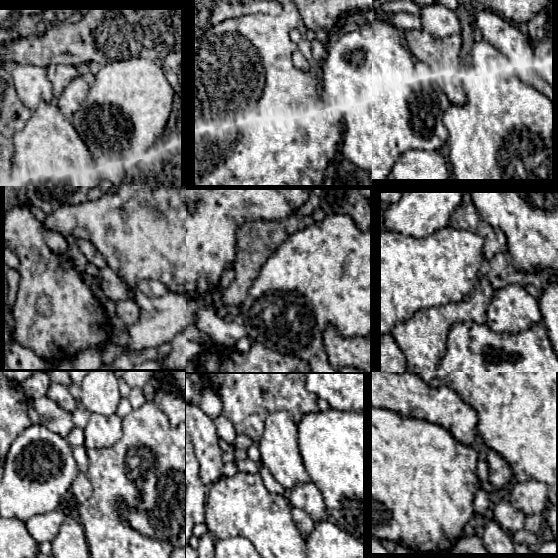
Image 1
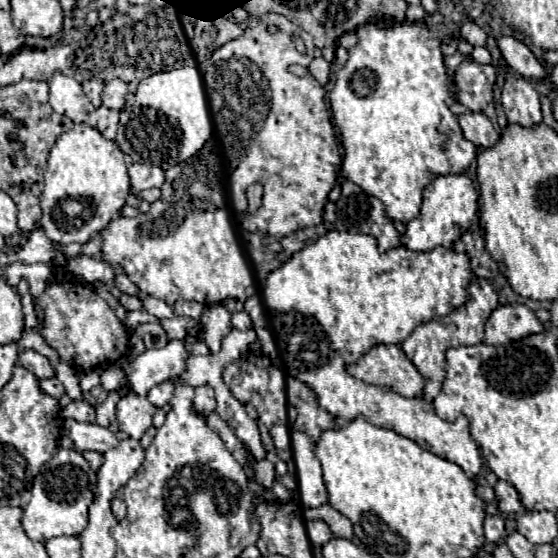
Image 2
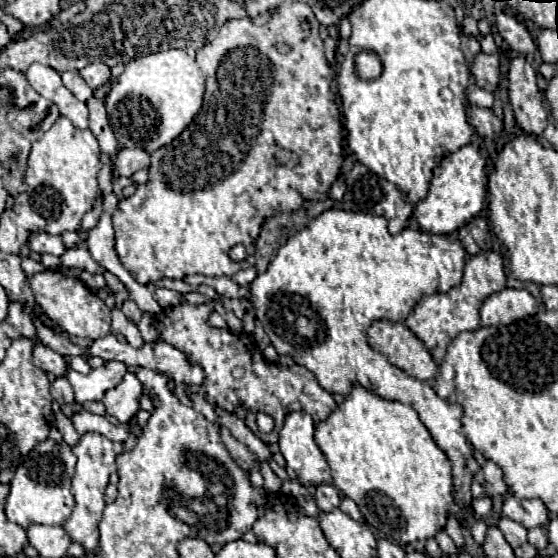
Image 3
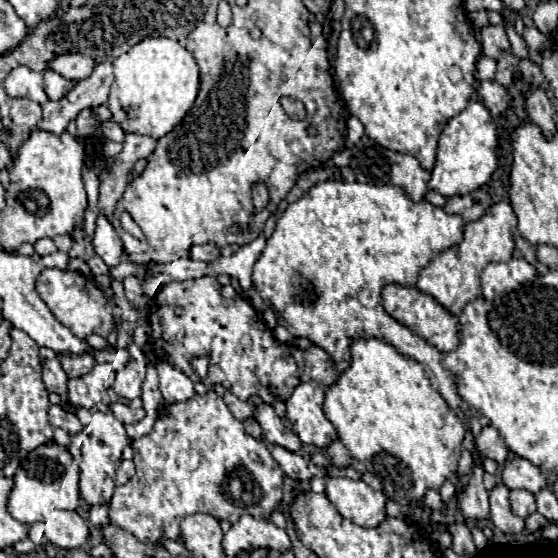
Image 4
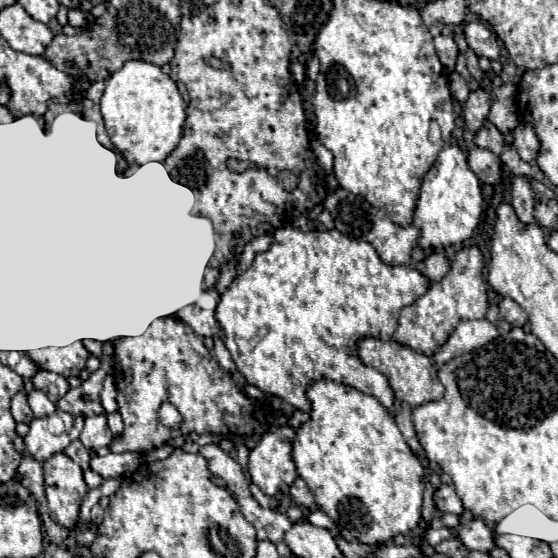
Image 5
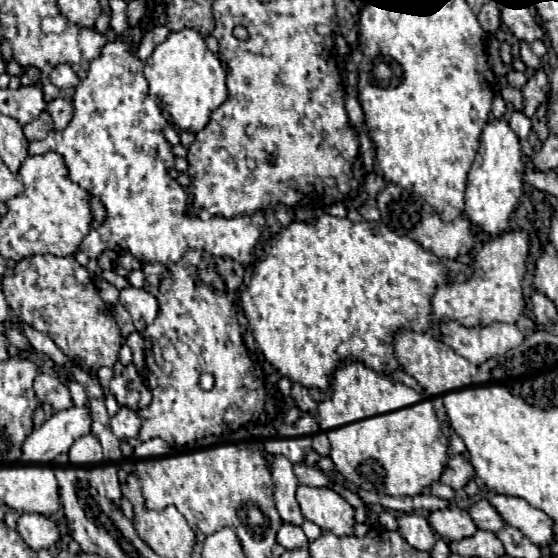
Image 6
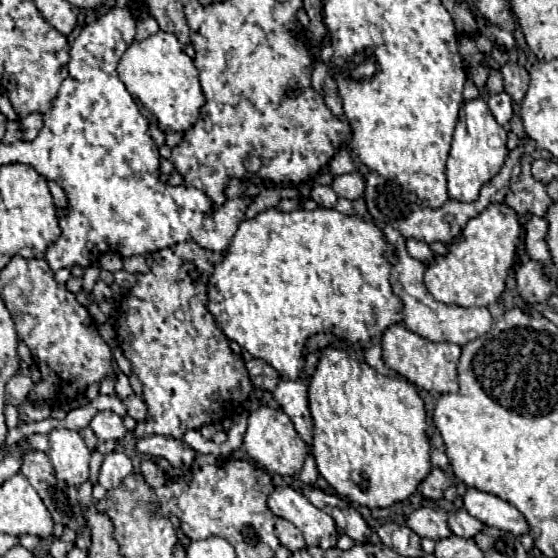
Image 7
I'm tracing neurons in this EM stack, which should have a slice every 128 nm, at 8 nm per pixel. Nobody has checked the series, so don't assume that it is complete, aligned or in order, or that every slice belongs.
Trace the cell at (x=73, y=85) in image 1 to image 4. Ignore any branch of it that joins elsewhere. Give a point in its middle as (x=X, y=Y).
(x=76, y=67)

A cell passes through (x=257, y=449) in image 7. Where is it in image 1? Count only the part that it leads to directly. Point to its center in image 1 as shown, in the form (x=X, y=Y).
(x=279, y=449)

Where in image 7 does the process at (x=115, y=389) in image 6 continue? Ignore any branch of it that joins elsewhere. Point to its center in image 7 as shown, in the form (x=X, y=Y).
(x=136, y=408)

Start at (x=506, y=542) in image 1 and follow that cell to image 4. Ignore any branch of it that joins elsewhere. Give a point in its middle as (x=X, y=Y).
(x=502, y=516)

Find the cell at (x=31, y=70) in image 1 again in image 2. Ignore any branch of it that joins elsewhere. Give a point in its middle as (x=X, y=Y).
(x=67, y=98)

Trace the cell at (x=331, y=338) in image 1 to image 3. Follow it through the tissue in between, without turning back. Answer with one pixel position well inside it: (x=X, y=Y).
(x=394, y=340)

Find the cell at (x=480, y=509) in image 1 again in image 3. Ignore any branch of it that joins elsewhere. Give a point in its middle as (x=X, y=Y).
(x=482, y=508)

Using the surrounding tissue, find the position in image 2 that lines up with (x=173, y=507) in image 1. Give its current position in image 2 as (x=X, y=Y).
(x=204, y=528)

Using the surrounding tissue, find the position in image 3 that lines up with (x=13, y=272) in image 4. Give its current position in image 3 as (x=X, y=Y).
(x=13, y=275)

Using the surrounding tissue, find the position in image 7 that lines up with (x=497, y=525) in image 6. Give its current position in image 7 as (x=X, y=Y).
(x=489, y=528)

